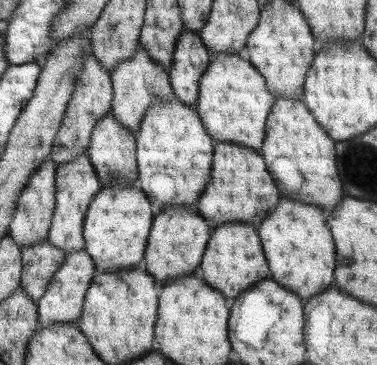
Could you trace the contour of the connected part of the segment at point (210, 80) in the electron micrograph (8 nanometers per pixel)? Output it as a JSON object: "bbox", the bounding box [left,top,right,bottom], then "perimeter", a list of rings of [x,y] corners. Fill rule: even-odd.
{"bbox":[195,53,276,152],"perimeter":[[[218,53],[218,55],[211,57],[208,68],[198,82],[198,100],[195,109],[204,131],[214,142],[236,143],[236,145],[242,145],[260,152],[262,141],[264,141],[266,115],[272,108],[274,99],[276,96],[266,89],[264,78],[247,61],[244,54]]]}

